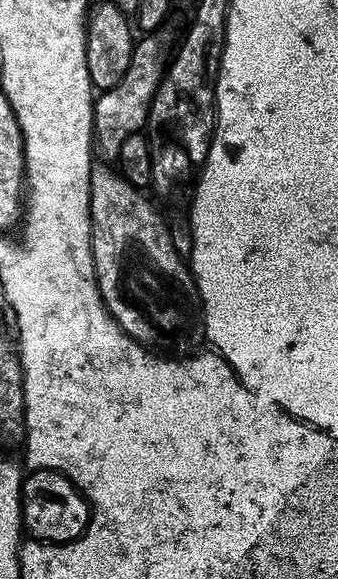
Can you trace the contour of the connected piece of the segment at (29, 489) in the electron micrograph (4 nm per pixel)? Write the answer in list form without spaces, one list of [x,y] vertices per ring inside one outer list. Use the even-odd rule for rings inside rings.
[[[34,469],[23,479],[21,485],[21,516],[24,531],[34,541],[49,544],[65,544],[85,533],[89,524],[88,501],[65,475],[57,471]]]

